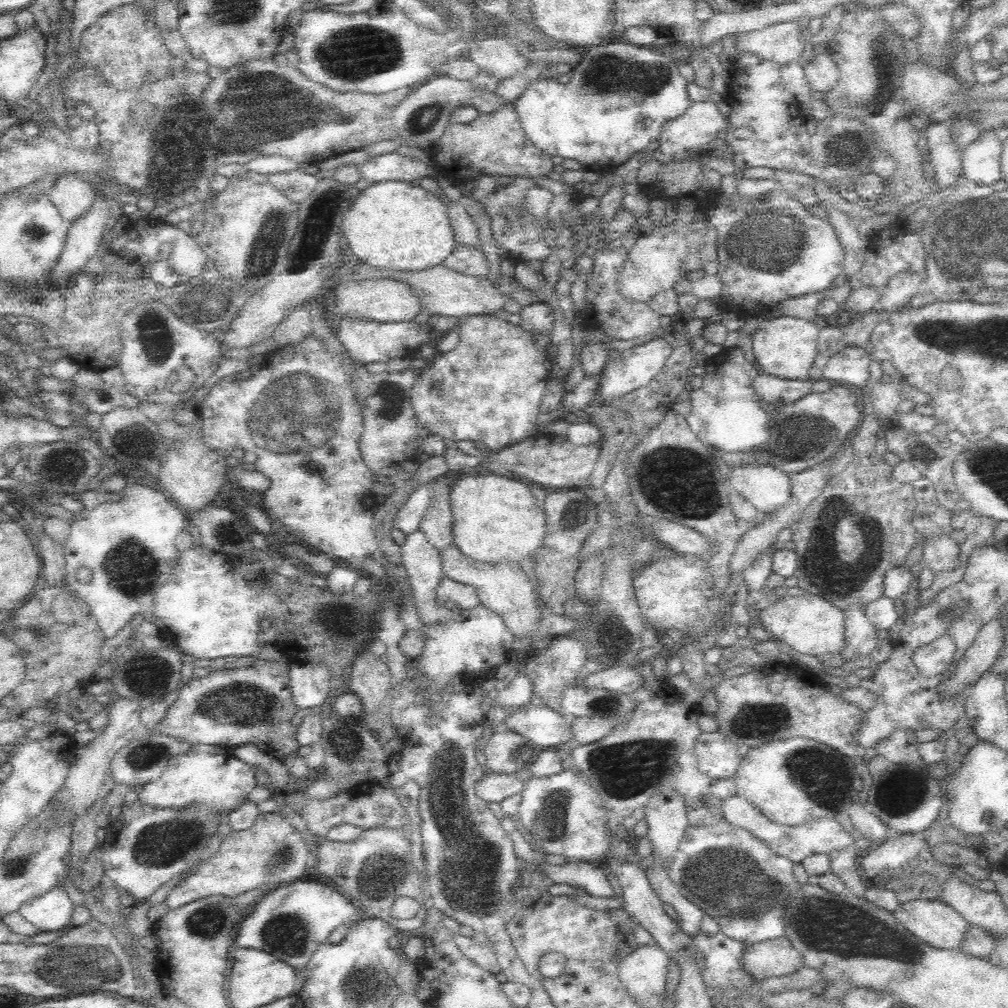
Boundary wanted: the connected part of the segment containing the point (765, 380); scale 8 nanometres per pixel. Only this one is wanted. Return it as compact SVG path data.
M762 372L752 381L754 391L772 406L796 402L812 392L810 380L790 380Z

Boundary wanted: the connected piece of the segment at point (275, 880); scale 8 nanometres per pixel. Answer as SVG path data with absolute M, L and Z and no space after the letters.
M280 811L261 812L246 830L232 831L222 837L218 850L178 882L178 886L166 897L165 904L169 910L174 910L213 894L232 898L250 890L266 890L270 886L299 879L302 874L308 873L310 862L308 844Z

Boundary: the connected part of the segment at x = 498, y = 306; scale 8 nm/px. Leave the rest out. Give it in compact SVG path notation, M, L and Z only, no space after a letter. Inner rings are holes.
M442 264L426 270L396 272L396 274L386 275L414 288L415 294L420 297L422 310L430 316L438 314L464 319L469 316L496 314L496 312L503 310L504 303L508 300L499 288L495 288L490 283L487 276L480 278L464 275Z

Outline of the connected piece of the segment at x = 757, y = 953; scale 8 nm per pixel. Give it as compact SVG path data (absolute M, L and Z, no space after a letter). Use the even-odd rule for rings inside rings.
M786 935L747 946L742 959L744 971L760 982L774 976L793 974L804 967L800 952Z

